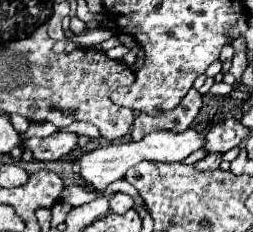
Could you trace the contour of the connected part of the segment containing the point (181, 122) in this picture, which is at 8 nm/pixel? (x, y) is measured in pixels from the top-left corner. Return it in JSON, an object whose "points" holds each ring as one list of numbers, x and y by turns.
{"points":[[189,89,189,93,181,99,181,103,173,111,161,113,157,117,151,117,151,115,145,115,145,113,137,115,135,123,133,123,131,139,133,141,143,139,143,135,145,135,143,129,181,133,193,123,193,119,199,113,199,109,201,109,201,95,195,89]]}

